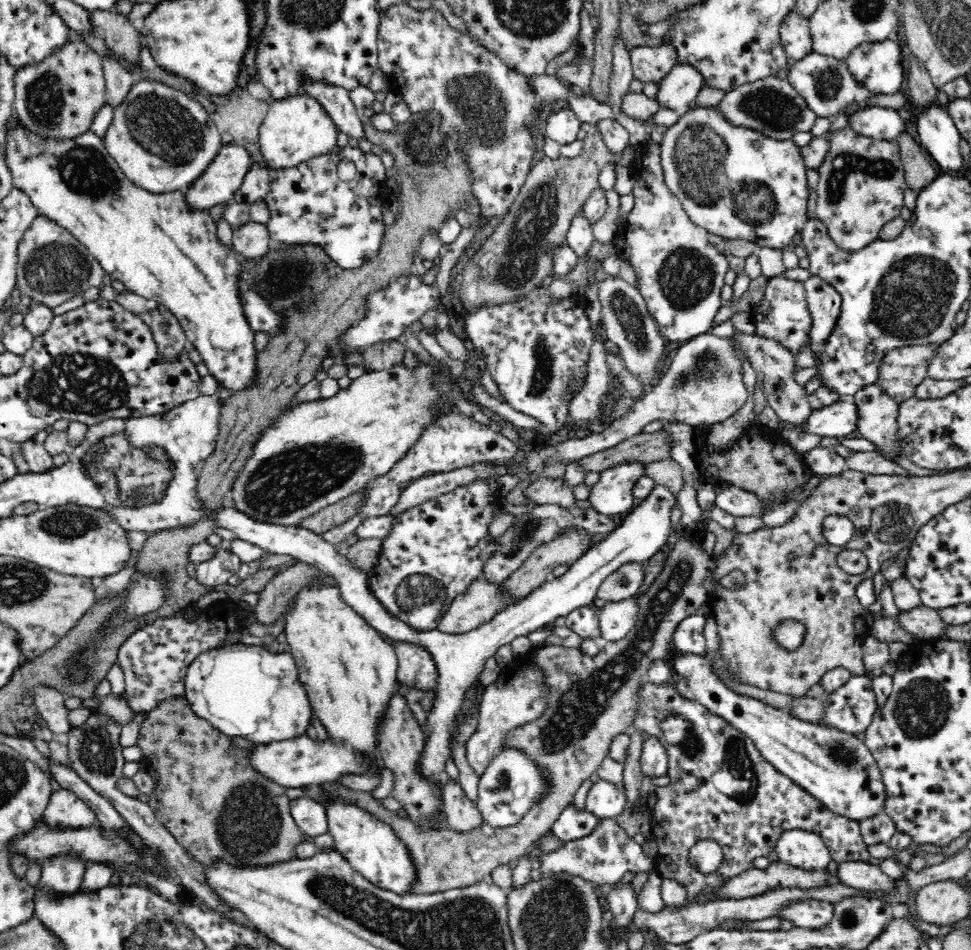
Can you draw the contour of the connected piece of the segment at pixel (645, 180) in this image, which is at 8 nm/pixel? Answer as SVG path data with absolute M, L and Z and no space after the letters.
M648 142L641 148L635 148L635 159L631 165L635 180L632 192L635 196L635 205L628 213L627 219L619 224L614 239L619 257L627 259L633 265L638 276L640 294L645 298L651 315L658 321L661 333L671 341L686 342L708 333L716 325L714 316L724 303L721 300L721 288L724 284L724 275L729 270L726 256L723 254L726 240L690 220L680 199L665 183L659 146L660 144L651 145Z

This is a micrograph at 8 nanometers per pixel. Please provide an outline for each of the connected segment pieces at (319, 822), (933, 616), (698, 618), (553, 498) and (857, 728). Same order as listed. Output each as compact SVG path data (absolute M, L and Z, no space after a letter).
M300 797L291 800L291 811L300 830L308 836L322 836L329 831L326 811L315 799Z
M925 605L910 610L910 612L899 614L898 617L902 626L921 640L940 639L949 627L949 624L942 620L938 609Z
M699 613L679 624L673 640L675 651L706 654L706 638L702 634L706 617Z
M541 478L532 480L525 489L526 496L540 505L550 504L559 508L572 510L578 504L572 486L566 484L566 478Z
M866 674L864 676L853 676L840 690L824 698L826 703L826 718L823 724L839 728L844 732L863 734L870 720L874 718L877 711L877 698L874 690L873 679Z

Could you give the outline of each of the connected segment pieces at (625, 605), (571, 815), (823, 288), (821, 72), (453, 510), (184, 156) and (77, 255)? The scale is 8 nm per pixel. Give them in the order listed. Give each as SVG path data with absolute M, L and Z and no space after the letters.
M633 599L624 602L600 603L598 613L598 634L601 644L624 639L636 624L638 606Z
M570 804L561 812L550 832L559 837L562 842L576 840L576 838L590 834L597 827L599 821L596 816L586 811L576 811Z
M818 275L803 282L807 301L813 316L811 335L816 346L825 346L833 335L842 314L843 298L839 290Z
M812 52L810 56L791 63L791 68L787 79L800 94L803 94L808 106L818 117L832 120L836 116L847 116L850 109L872 106L871 102L881 95L880 92L874 92L862 84L848 68L848 62L844 59L834 59Z
M496 470L491 471L486 477L477 477L466 485L457 485L440 497L392 519L390 533L383 540L378 562L370 570L372 590L390 613L409 621L414 628L435 628L435 622L450 602L480 578L486 562L502 544L502 536L494 538L490 534L490 524L498 515L505 514L502 511L504 497L498 486L500 477L502 475L498 475Z
M137 79L130 94L125 96L124 102L121 102L113 112L110 130L103 138L105 147L128 179L136 186L154 194L184 191L190 188L224 145L220 139L221 133L206 108L190 94L185 94L160 81Z
M40 215L24 232L16 248L16 286L22 296L31 298L32 304L56 308L70 298L81 295L89 288L102 286L105 272L95 258L67 230Z

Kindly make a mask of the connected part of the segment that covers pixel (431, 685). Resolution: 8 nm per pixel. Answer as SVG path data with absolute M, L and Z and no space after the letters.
M393 642L398 657L396 685L432 695L437 689L438 673L426 649L408 643Z

